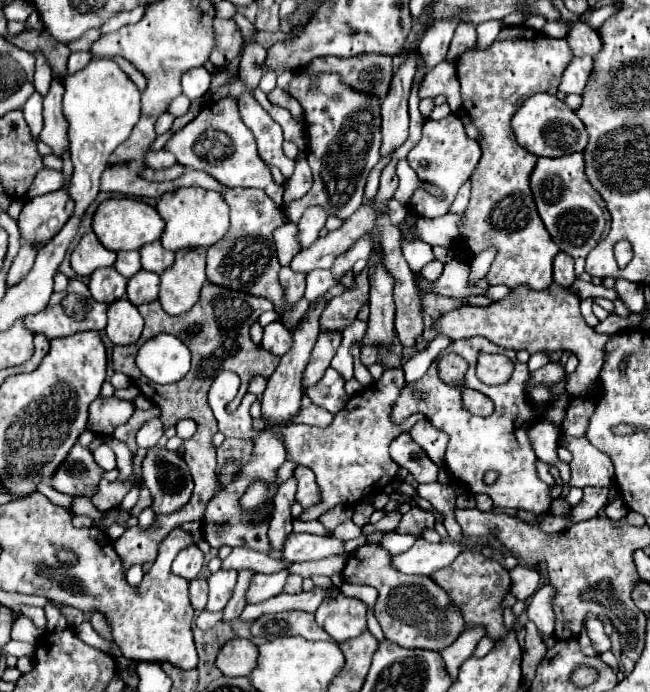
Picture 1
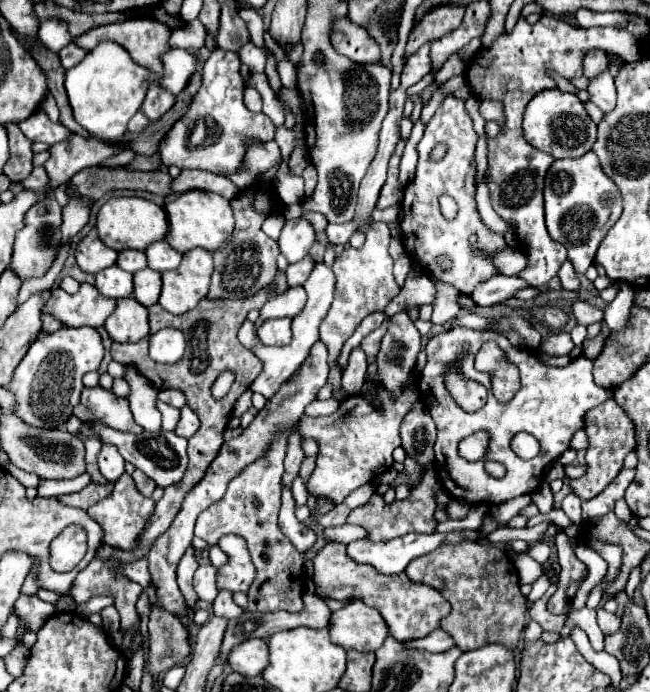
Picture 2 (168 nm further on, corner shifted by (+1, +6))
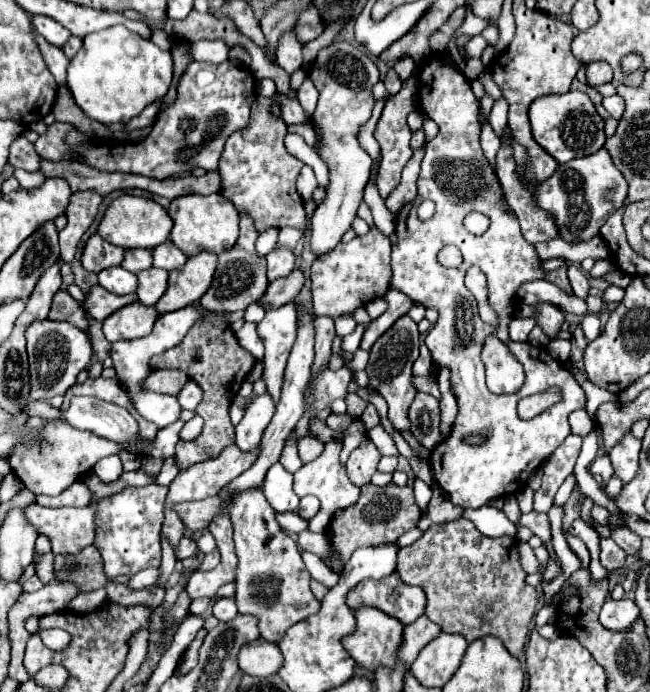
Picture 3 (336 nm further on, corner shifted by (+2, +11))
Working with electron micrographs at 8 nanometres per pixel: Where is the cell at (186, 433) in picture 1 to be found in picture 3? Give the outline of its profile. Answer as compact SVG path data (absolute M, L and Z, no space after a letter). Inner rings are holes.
M197 414L193 420L189 420L185 424L185 428L181 430L181 440L195 440L203 430L203 418Z

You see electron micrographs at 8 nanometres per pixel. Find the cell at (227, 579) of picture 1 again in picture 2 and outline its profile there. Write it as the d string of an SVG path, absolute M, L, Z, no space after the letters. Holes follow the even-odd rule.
M222 589L222 591L218 591L218 595L216 595L214 603L212 603L212 613L214 615L224 615L224 617L232 619L232 617L238 617L240 613L244 613L244 609L240 609L234 603L232 593L228 589Z

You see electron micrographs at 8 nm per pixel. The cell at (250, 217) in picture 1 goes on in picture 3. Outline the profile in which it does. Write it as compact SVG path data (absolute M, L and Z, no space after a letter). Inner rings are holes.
M241 214L241 224L239 224L239 240L233 248L225 250L219 254L219 264L217 272L213 278L213 284L209 286L209 292L199 300L201 308L207 312L235 312L235 310L245 310L249 304L253 304L269 286L267 274L265 274L265 258L257 254L255 250L255 240L257 240L257 230L253 228L253 220L249 216Z

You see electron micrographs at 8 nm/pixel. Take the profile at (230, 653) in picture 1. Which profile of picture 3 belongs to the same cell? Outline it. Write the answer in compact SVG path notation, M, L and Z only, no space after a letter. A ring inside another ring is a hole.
M255 640L253 644L245 644L239 652L239 668L249 676L273 676L283 666L283 654L277 644L269 644L265 640Z

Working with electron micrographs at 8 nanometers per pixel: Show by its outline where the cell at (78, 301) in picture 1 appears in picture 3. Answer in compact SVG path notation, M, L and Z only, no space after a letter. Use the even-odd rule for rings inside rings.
M95 286L89 292L89 296L85 298L83 308L87 312L91 312L91 316L95 320L105 320L107 316L111 316L113 312L117 312L119 308L123 308L125 304L131 304L131 302L137 302L137 296L135 294L117 296L117 294L105 292L105 288L101 288L101 286Z

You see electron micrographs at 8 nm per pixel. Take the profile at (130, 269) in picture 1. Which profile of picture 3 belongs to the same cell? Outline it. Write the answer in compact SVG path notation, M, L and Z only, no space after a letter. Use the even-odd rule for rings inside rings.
M135 248L135 250L125 250L125 258L121 262L121 266L133 274L147 270L151 266L151 250L143 250L143 248Z

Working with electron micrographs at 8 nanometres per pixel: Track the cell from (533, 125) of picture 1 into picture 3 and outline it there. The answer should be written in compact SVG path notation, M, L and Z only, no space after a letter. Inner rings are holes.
M569 90L567 94L553 94L537 98L529 108L533 138L537 144L549 152L559 164L565 164L571 158L583 158L603 148L607 136L603 132L603 118L597 114L595 104L585 92Z

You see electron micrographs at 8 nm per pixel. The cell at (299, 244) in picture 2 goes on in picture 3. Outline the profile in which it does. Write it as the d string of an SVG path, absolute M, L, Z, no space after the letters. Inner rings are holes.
M269 252L267 254L267 278L269 282L277 280L277 278L283 278L283 276L289 276L289 272L295 268L295 262L293 262L293 252Z

